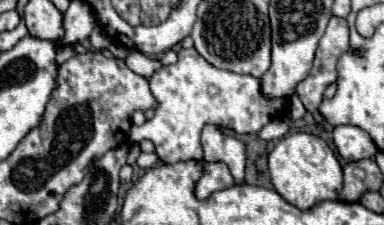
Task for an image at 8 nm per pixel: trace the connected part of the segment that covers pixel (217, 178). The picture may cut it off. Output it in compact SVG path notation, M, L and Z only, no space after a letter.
M202 160L202 164L204 164L206 170L204 170L204 176L196 184L196 196L198 198L204 200L212 192L224 190L224 188L228 188L228 186L234 184L234 178L232 178L232 174L230 174L230 170L228 170L226 164L222 164L222 162L210 164L210 162L204 162L204 160Z

